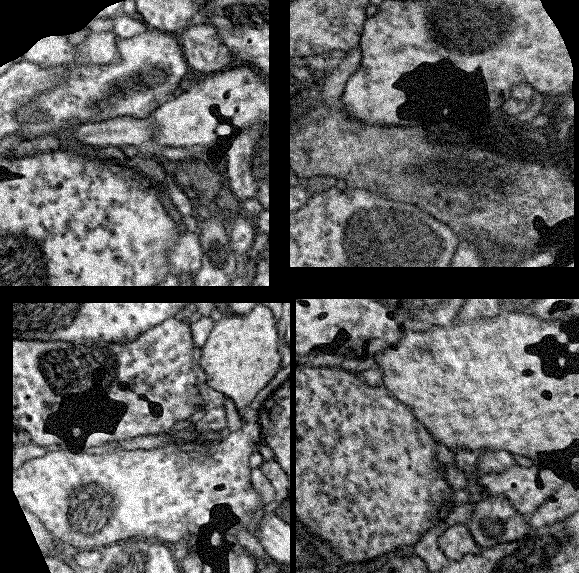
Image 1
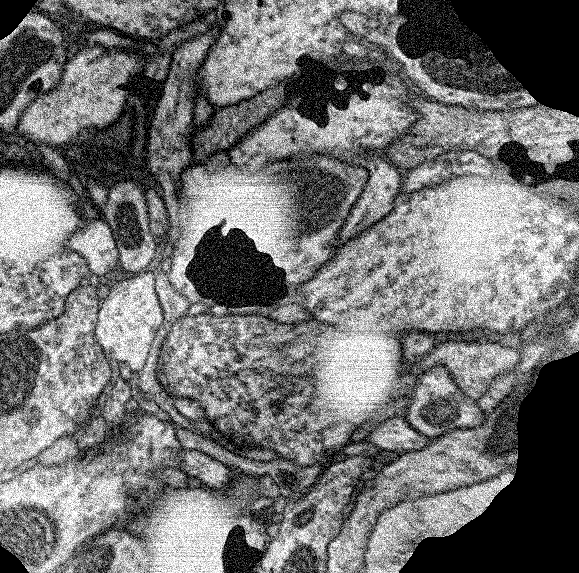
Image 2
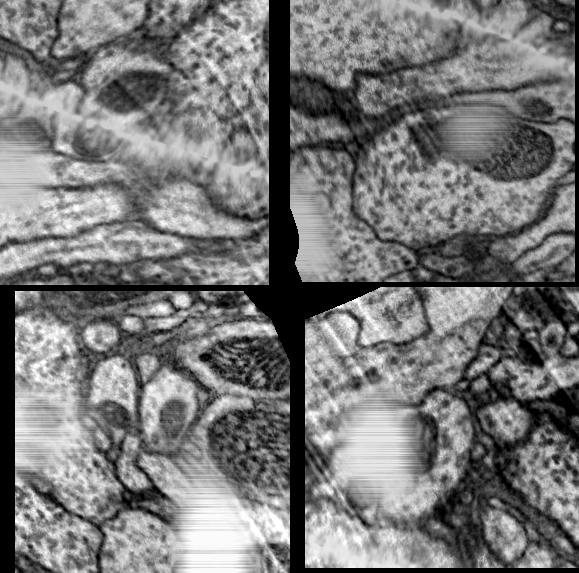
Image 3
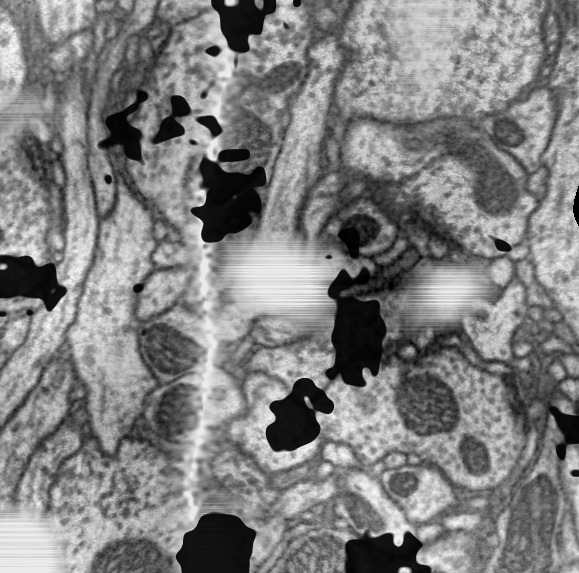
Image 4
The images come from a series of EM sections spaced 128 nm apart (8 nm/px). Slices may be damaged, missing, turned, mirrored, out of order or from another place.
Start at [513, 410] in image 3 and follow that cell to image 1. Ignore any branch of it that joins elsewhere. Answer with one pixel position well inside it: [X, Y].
[457, 541]

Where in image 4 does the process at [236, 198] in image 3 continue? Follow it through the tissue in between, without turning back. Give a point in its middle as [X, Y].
[32, 501]

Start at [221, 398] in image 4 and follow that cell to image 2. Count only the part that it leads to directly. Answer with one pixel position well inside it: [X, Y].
[96, 245]

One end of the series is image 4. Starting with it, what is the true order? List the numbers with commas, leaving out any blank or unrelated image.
4, 3, 2, 1

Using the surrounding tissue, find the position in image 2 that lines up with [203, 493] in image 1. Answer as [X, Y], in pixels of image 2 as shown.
[142, 466]

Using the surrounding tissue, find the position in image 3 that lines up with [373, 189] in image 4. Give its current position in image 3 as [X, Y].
[468, 557]

